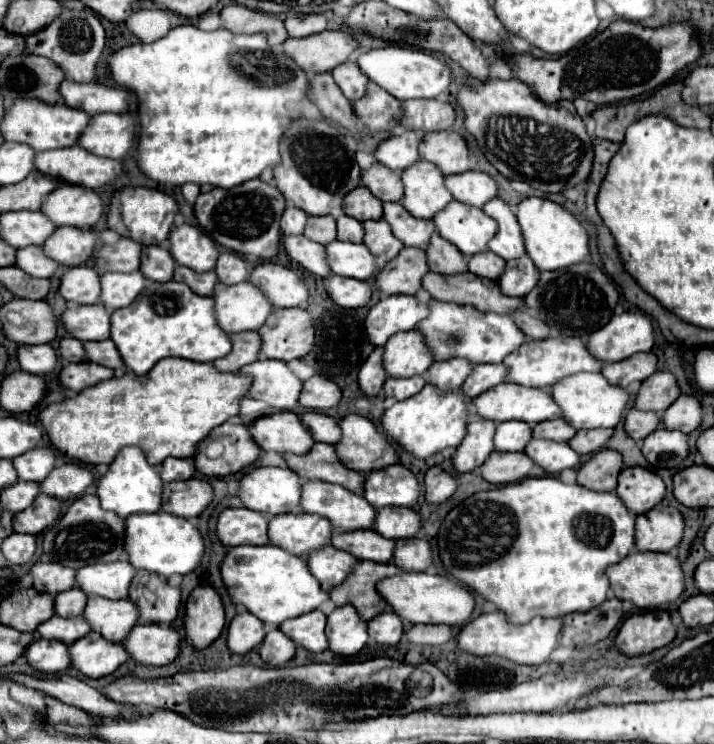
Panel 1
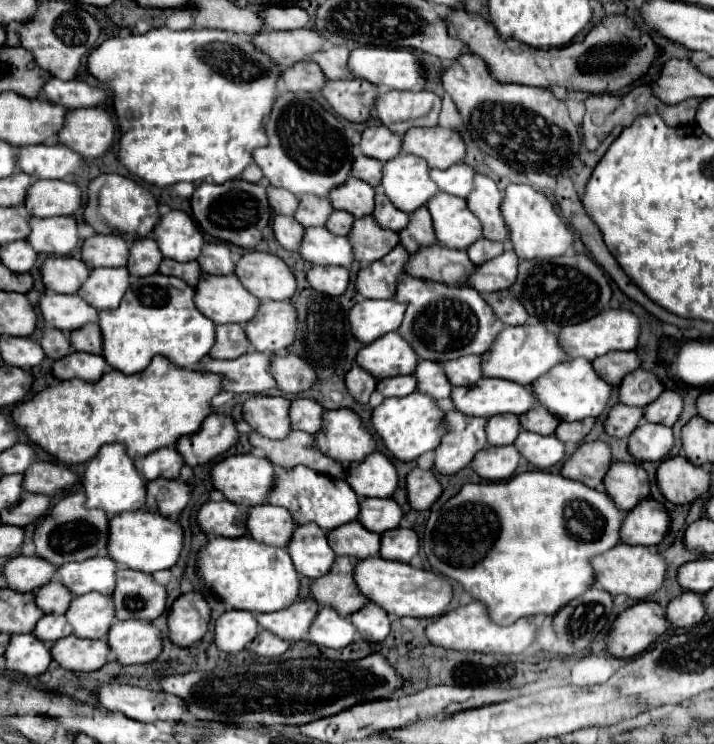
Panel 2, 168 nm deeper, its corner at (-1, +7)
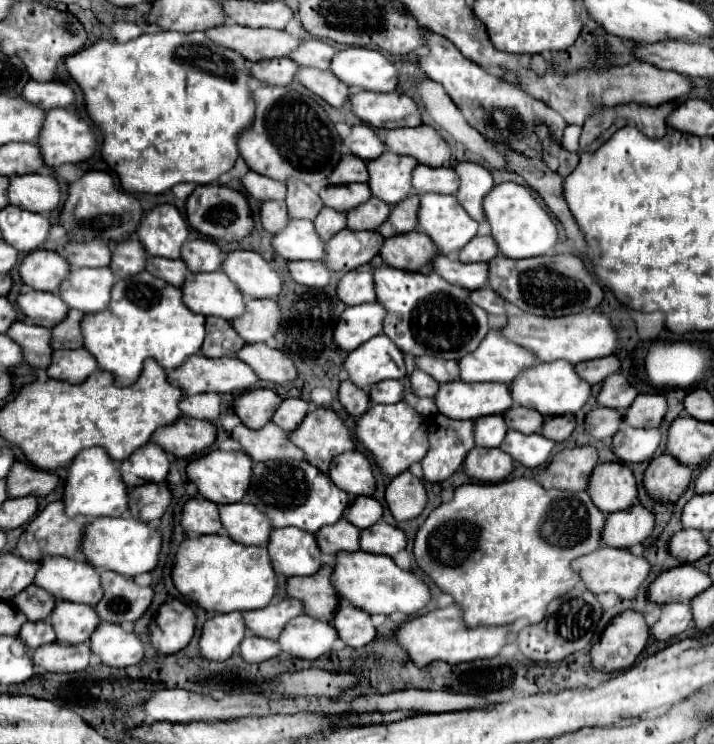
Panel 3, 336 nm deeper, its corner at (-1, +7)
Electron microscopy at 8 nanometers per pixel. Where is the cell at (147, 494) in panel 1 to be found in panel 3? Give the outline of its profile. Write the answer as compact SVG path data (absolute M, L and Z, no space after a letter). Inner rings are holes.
M103 447L83 449L75 463L71 463L69 477L65 483L67 515L87 515L87 517L121 517L129 511L129 487L125 485L117 463L109 457Z

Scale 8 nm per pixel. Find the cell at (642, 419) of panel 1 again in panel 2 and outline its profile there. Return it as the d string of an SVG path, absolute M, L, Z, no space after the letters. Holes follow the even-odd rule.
M617 403L609 409L603 427L611 437L623 437L625 439L635 431L635 427L641 423L641 419L643 419L641 409Z

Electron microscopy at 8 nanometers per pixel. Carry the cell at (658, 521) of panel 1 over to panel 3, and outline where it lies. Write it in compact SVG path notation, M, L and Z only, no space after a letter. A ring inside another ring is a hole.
M635 503L631 509L607 515L607 529L603 531L603 543L619 549L629 549L651 537L655 529L655 515Z

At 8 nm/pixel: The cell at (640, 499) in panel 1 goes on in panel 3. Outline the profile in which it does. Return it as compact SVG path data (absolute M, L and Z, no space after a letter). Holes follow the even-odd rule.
M599 463L591 473L589 493L595 505L609 515L629 509L637 501L637 481L625 463Z

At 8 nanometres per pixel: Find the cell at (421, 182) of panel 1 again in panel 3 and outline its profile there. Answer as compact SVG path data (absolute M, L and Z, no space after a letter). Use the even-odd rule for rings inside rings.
M391 151L383 153L375 161L367 163L369 169L369 187L375 197L397 205L413 193L413 169L417 161L413 157L395 155Z

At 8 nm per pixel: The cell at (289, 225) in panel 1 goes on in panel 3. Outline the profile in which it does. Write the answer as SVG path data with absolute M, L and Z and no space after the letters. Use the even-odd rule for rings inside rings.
M253 171L243 177L243 187L251 197L259 201L283 201L287 197L287 187L283 183L271 181L269 177L261 177Z

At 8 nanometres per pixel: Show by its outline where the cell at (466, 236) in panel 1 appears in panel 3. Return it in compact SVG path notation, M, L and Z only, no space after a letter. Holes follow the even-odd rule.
M425 193L421 197L419 227L439 245L441 253L461 251L477 235L477 225L453 195Z

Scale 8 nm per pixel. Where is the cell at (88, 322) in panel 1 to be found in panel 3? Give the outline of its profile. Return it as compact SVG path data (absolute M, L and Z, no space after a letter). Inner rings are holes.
M25 289L27 293L21 293L17 299L17 305L21 313L31 319L35 325L53 329L67 317L67 303L57 293L47 291L33 291Z

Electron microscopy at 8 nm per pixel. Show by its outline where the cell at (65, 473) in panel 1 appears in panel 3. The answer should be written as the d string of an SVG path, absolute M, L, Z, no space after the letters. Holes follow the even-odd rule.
M17 461L7 475L7 493L9 497L45 497L59 485L59 481L61 479L55 473Z

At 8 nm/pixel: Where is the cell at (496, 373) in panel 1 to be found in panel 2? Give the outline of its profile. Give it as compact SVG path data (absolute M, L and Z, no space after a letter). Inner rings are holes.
M459 357L441 363L451 385L473 385L481 379L481 357Z

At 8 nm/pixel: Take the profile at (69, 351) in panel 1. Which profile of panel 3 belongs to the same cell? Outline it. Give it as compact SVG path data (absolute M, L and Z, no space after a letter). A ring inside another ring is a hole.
M17 321L9 331L9 337L13 337L15 343L19 343L23 347L23 355L25 361L31 367L39 367L39 369L47 369L51 365L51 355L53 355L53 347L51 347L51 329L47 327L37 327L25 321Z

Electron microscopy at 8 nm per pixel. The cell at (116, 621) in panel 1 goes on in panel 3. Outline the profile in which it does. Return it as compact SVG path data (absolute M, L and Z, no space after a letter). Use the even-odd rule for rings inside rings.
M59 601L49 617L59 643L85 643L99 625L99 615L93 605Z

